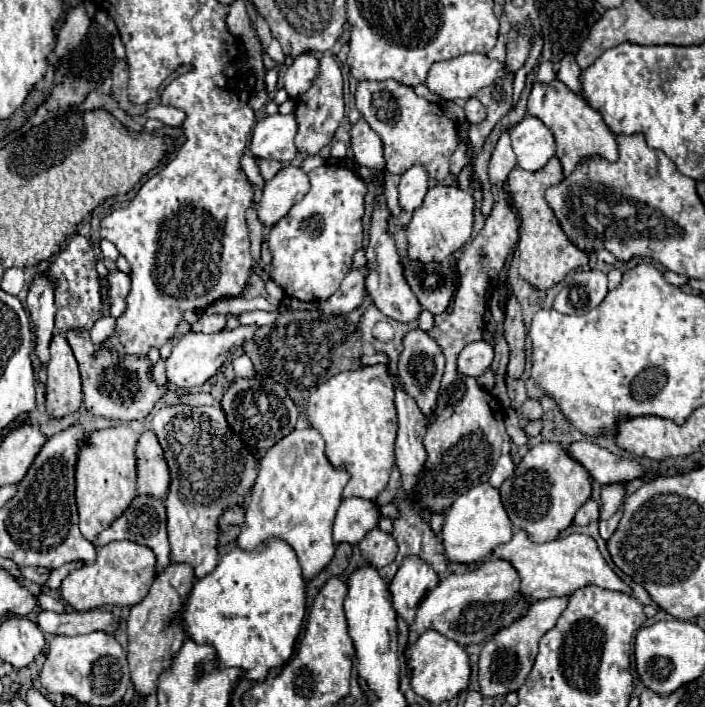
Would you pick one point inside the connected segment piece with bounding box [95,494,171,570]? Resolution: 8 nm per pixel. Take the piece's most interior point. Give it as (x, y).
(144, 522)

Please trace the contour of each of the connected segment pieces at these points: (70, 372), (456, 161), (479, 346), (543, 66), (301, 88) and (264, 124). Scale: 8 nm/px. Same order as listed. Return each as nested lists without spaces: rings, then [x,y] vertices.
[[[55,332],[51,346],[51,360],[47,366],[47,412],[63,418],[79,410],[83,402],[77,360],[65,336]]]
[[[461,144],[455,152],[453,152],[453,156],[451,156],[451,162],[449,162],[449,168],[451,168],[451,176],[459,176],[459,172],[461,172],[461,168],[465,166],[465,164],[469,164],[469,154],[467,154],[467,144]]]
[[[483,340],[471,342],[457,356],[457,372],[477,378],[491,366],[491,362],[493,362],[493,348]]]
[[[549,60],[541,62],[541,64],[539,64],[539,70],[537,70],[537,74],[535,74],[535,78],[537,78],[539,82],[549,82],[549,80],[557,78],[557,74],[553,72],[553,62],[549,62]]]
[[[301,54],[287,68],[287,76],[283,76],[283,86],[287,82],[287,94],[297,100],[305,90],[311,88],[319,74],[319,60],[313,54]]]
[[[273,114],[259,120],[251,136],[251,154],[255,158],[273,158],[279,162],[291,162],[297,154],[295,148],[297,122],[293,114]]]

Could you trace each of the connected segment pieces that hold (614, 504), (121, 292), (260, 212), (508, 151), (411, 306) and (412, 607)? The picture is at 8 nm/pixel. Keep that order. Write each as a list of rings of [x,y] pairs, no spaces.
[[[627,482],[601,486],[601,520],[611,518],[617,512],[617,508],[625,498],[625,492],[627,492],[625,488],[627,488]]]
[[[113,270],[113,272],[107,276],[107,280],[109,280],[111,316],[119,318],[119,316],[125,312],[125,308],[127,308],[125,298],[127,298],[127,294],[129,294],[129,290],[131,290],[131,278],[129,278],[129,274],[123,274],[123,272],[119,272],[119,270]]]
[[[287,166],[275,178],[265,182],[263,198],[257,204],[257,216],[263,226],[275,226],[293,204],[309,192],[309,178],[301,168]]]
[[[505,130],[501,134],[501,138],[497,140],[493,154],[491,154],[491,162],[489,162],[489,182],[493,186],[497,186],[495,190],[503,190],[503,184],[515,166],[517,166],[517,160],[515,160],[513,148],[511,148],[509,130]]]
[[[377,194],[377,204],[375,210],[371,214],[371,226],[369,226],[369,246],[365,248],[365,258],[367,258],[367,266],[369,266],[369,274],[365,278],[365,288],[367,294],[371,296],[373,304],[387,316],[399,322],[415,322],[421,314],[421,306],[413,294],[413,290],[409,288],[405,276],[403,276],[403,268],[399,264],[399,256],[397,256],[397,248],[393,242],[393,236],[389,234],[389,208],[387,208],[387,200],[385,194]]]
[[[409,556],[389,584],[395,612],[411,626],[419,602],[439,584],[437,572],[419,556]]]

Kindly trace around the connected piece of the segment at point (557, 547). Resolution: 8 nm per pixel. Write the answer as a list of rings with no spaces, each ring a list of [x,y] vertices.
[[[519,530],[507,544],[495,548],[493,556],[509,560],[515,570],[521,574],[521,592],[533,600],[553,598],[553,596],[571,596],[575,590],[595,584],[607,590],[619,590],[631,594],[631,588],[611,570],[603,554],[597,548],[597,542],[585,534],[571,534],[567,538],[557,538],[545,544],[535,544],[525,538],[525,532]]]

